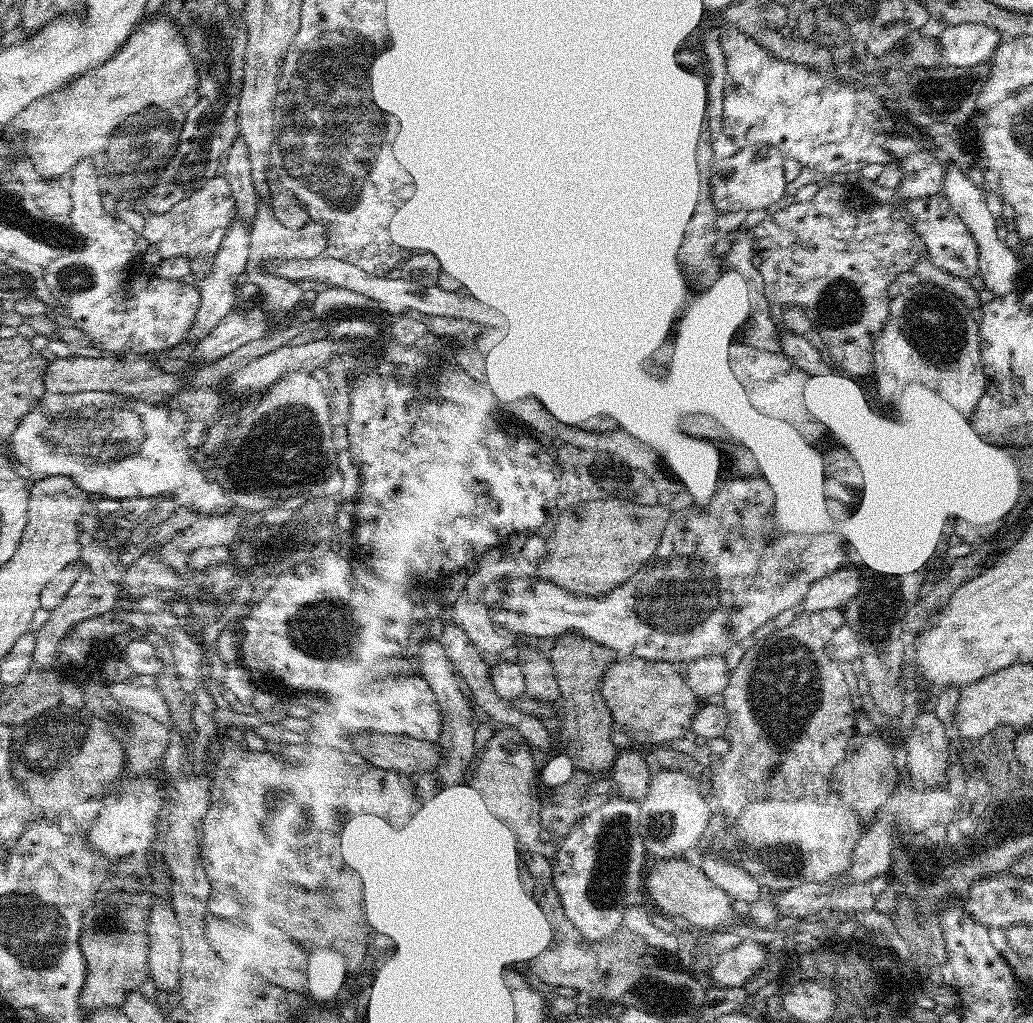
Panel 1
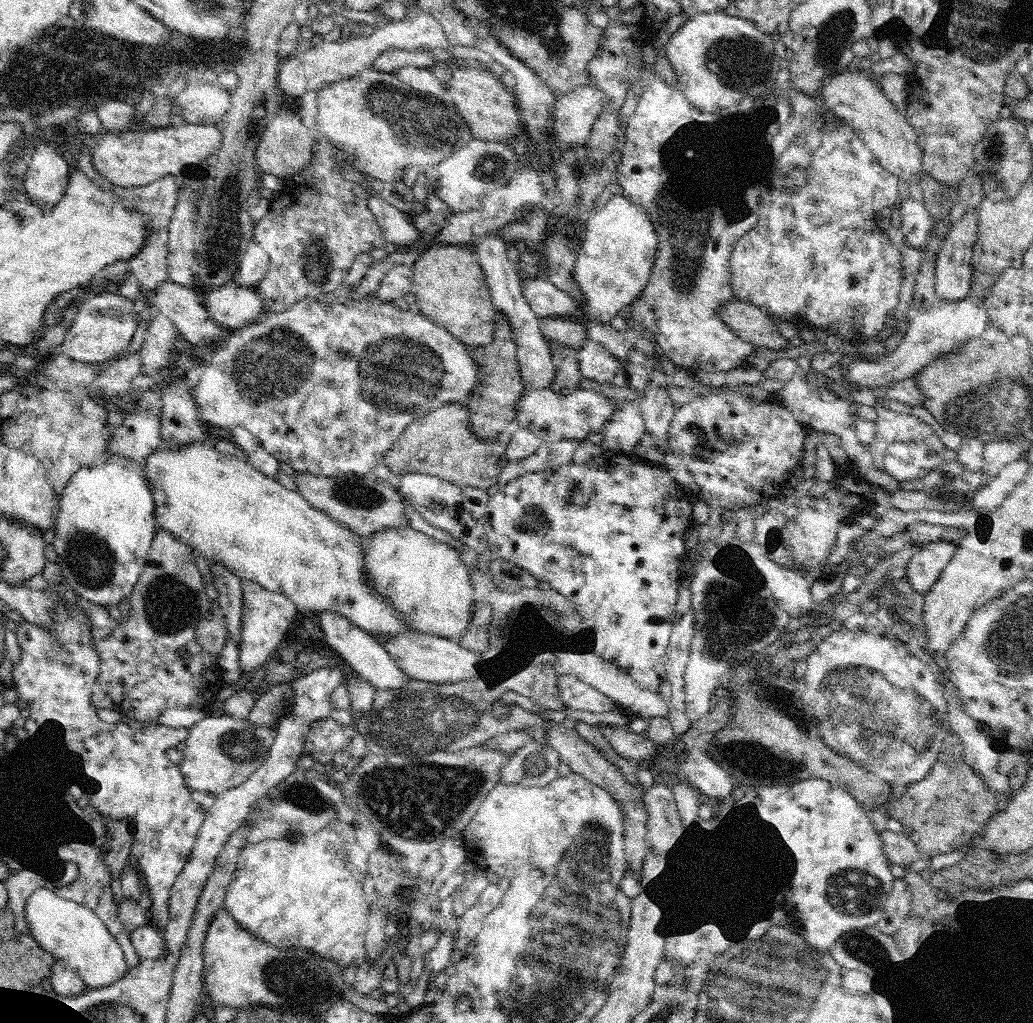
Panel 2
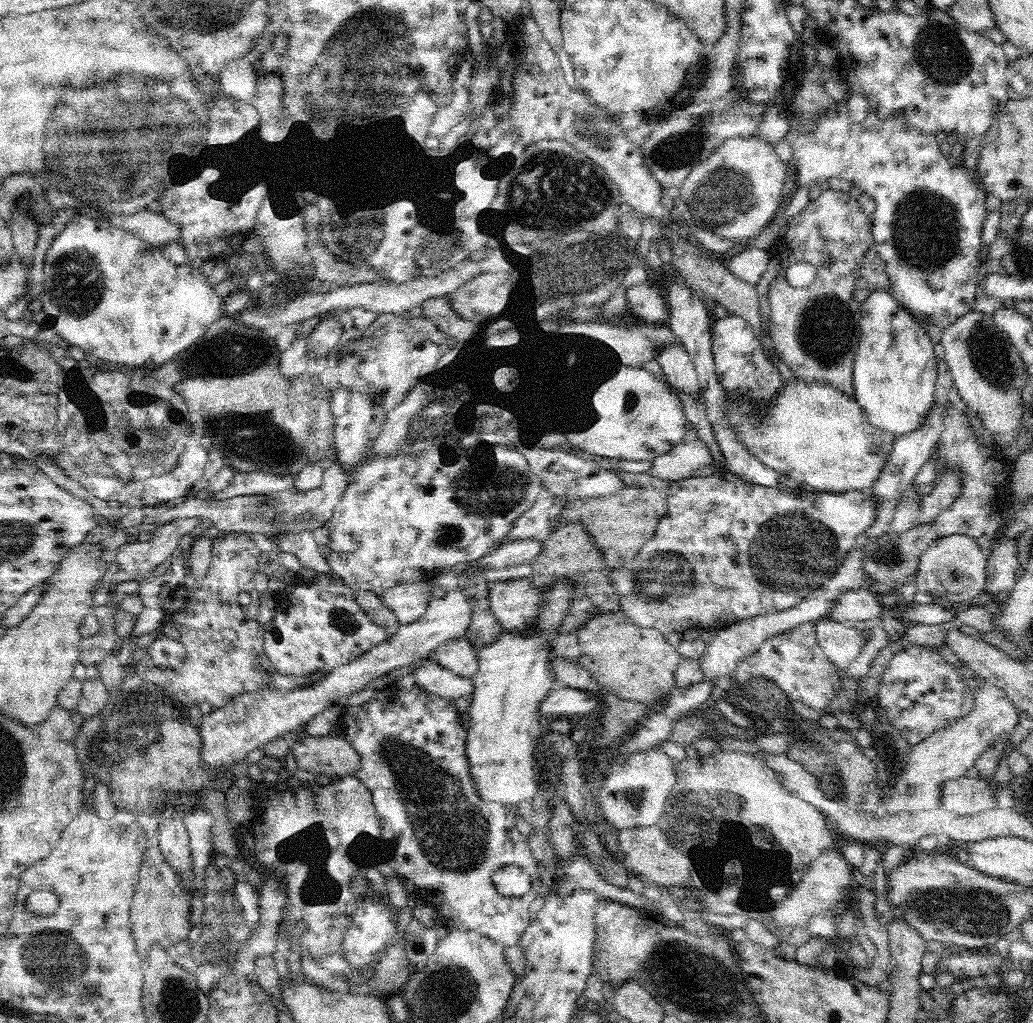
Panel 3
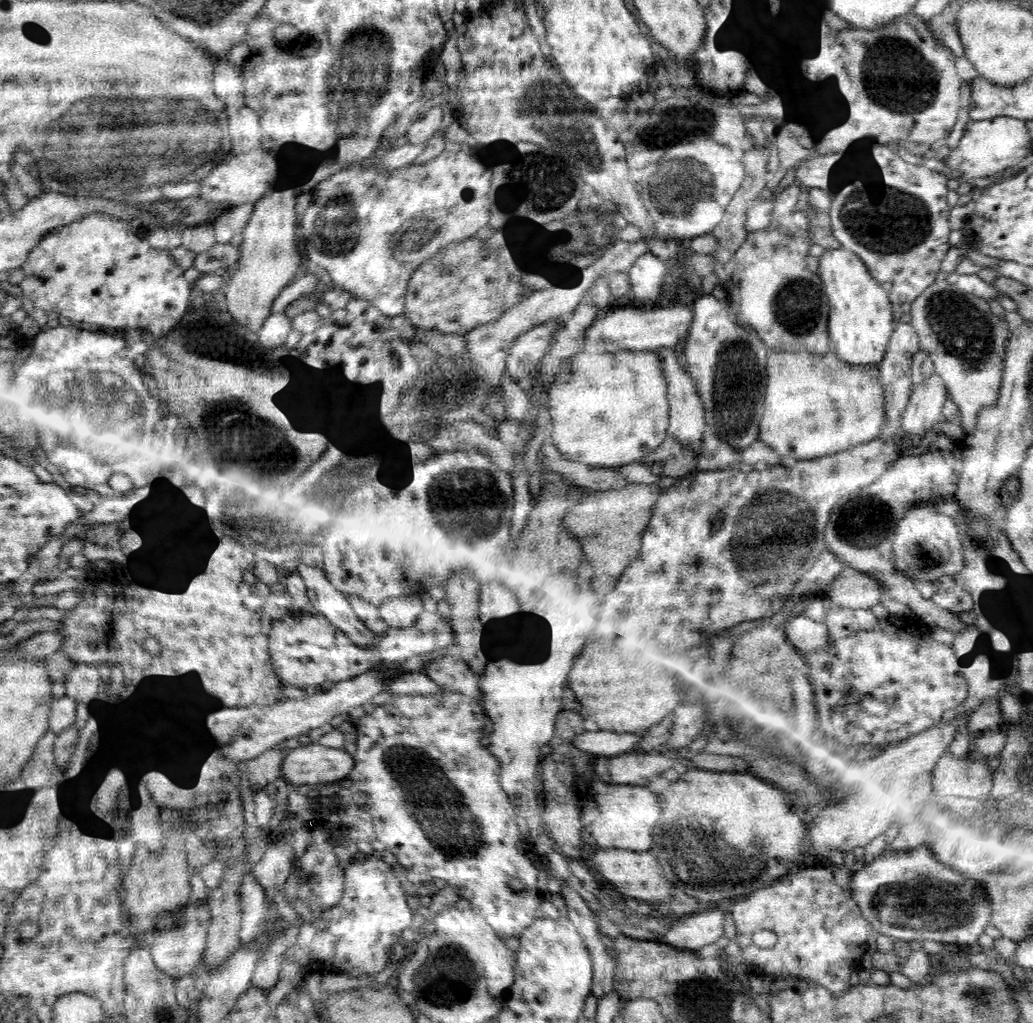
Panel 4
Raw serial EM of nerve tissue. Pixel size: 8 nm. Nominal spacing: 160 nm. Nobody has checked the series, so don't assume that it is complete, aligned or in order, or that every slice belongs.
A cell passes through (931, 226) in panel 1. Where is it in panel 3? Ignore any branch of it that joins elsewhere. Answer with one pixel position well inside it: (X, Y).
(997, 286)

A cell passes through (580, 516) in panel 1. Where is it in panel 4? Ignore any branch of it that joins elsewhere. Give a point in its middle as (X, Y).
(614, 525)

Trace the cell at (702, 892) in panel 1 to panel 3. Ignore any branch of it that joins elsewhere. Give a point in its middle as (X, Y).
(648, 850)

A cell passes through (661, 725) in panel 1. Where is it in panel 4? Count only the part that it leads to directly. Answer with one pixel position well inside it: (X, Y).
(622, 696)

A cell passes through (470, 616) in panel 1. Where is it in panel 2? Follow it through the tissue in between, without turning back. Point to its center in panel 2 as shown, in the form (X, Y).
(623, 431)

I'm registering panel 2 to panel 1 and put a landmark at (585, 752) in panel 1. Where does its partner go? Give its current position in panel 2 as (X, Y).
(532, 253)

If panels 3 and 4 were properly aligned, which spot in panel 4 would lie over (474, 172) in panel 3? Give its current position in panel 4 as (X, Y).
(454, 173)

